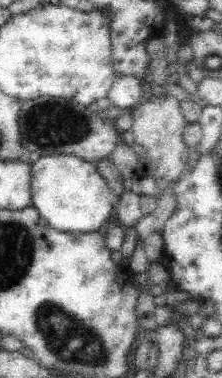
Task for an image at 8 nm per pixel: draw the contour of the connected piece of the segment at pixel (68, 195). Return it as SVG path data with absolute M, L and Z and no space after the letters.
M73 154L67 155L47 155L41 157L39 161L30 164L31 168L31 187L32 199L31 204L36 207L43 220L47 220L49 227L59 231L71 233L91 233L107 223L113 213L113 201L117 195L111 191L103 176L97 172L95 162L85 161L83 158Z

